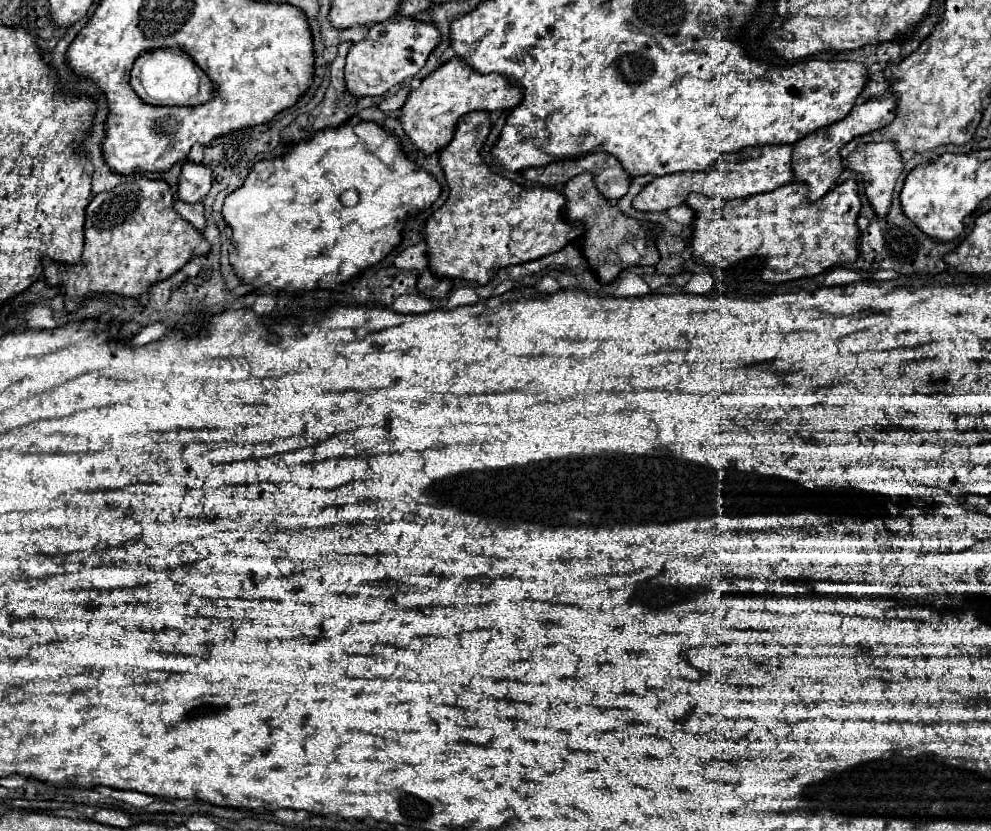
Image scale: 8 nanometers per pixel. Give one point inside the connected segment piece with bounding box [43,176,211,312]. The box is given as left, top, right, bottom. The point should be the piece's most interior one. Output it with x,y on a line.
133,237

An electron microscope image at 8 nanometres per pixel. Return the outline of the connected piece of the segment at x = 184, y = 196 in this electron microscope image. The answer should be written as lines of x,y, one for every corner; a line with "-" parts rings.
185,162
179,176
179,200
183,202
199,202
211,190
211,168
205,164

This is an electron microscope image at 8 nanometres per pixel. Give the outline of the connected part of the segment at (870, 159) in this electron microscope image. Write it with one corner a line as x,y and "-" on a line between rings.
889,142
861,144
847,156
847,168
861,176
877,218
885,218
891,208
895,182
903,172
903,158
897,148

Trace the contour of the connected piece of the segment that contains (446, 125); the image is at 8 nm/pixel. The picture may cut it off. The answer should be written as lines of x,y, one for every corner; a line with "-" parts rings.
451,58
449,62
441,64
435,72
423,78
421,86
411,90
403,110
401,110
401,124
405,134
411,142
425,154
433,154
445,148
451,142
455,132
457,120
473,110
511,110
523,100
523,88
519,84
511,84
509,78
499,74
481,74
473,70
465,60

